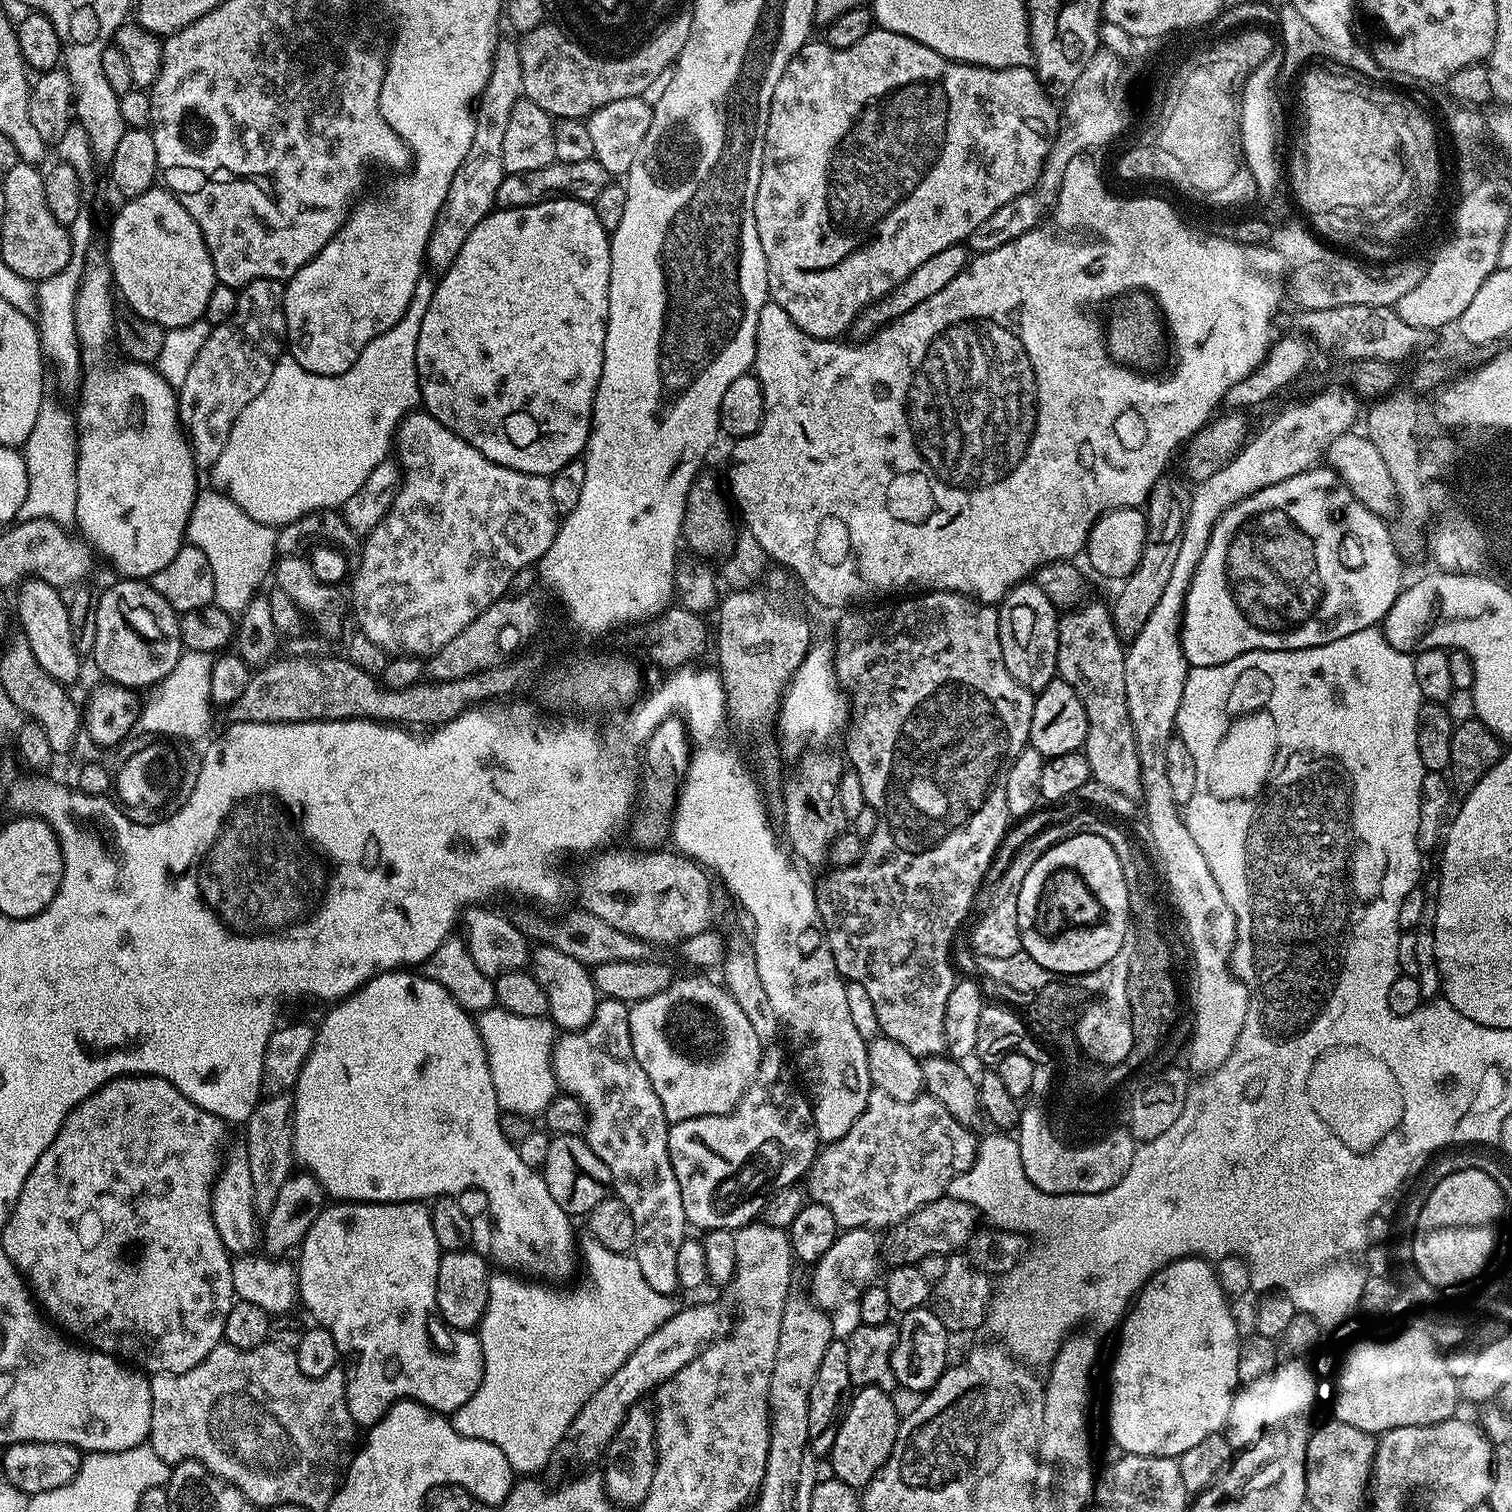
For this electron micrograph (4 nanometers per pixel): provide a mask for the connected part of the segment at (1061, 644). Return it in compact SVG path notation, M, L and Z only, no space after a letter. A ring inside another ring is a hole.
M1085 603L1059 617L1056 671L1078 694L1086 710L1088 729L1083 753L1092 771L1091 779L1104 783L1124 795L1141 795L1140 763L1134 730L1126 706L1125 645L1112 625L1109 605Z

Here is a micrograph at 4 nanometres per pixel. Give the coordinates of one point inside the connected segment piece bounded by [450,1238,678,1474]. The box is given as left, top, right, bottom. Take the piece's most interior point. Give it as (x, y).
(546, 1353)

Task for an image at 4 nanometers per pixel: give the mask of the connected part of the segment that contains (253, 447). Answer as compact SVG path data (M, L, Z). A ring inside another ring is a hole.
M421 278L416 283L412 301L404 317L390 331L378 334L378 338L369 340L365 348L360 349L358 362L354 362L354 366L350 366L350 370L346 370L340 376L319 376L298 366L296 359L290 354L281 356L279 362L274 366L274 374L270 374L270 382L266 382L266 390L262 390L262 394L258 394L258 398L254 398L254 402L250 402L250 406L246 406L246 410L242 410L242 414L238 414L238 418L230 430L226 450L222 450L220 461L210 469L210 476L216 479L215 487L222 490L224 495L231 498L246 514L250 514L250 518L273 526L289 524L312 512L319 512L321 508L339 509L346 502L346 498L352 497L362 487L362 482L366 482L366 478L370 478L370 470L374 470L374 466L383 464L389 459L394 448L394 433L397 425L400 424L404 416L421 403L420 383L416 369L418 330L422 330L422 318L426 318L426 310L430 306L433 287L433 281Z

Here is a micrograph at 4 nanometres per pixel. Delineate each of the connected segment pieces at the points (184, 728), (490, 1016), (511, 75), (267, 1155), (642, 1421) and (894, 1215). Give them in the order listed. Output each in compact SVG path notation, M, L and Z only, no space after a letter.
M181 651L180 660L174 666L174 670L170 670L165 680L160 681L158 687L151 693L152 698L143 705L142 728L144 724L148 732L158 732L162 738L178 736L182 742L196 740L199 736L206 735L212 728L212 711L214 711L211 694L213 663L213 653Z
M490 1007L475 1017L476 1028L486 1050L490 1066L490 1078L494 1082L494 1094L501 1109L506 1112L517 1112L523 1116L535 1117L543 1113L544 1107L557 1095L556 1075L552 1073L552 1046L554 1043L554 1025L551 1019L535 1016L522 1018L522 1014L510 1014L505 1008Z
M501 39L492 59L490 78L474 105L474 142L470 142L470 150L466 150L466 158L462 166L458 166L454 182L450 182L446 202L440 207L428 243L424 245L427 267L432 267L436 274L443 274L451 266L454 258L458 258L458 250L462 250L462 242L470 238L470 230L474 230L474 226L478 226L478 222L482 222L482 218L497 207L498 186L502 186L502 178L506 174L502 162L502 141L506 138L510 110L514 110L514 102L523 96L520 49L513 41L511 44Z
M272 1094L261 1099L252 1112L252 1117L246 1121L248 1137L246 1143L250 1154L250 1178L254 1181L254 1210L257 1217L263 1218L274 1210L274 1202L278 1199L278 1190L282 1190L282 1182L286 1182L294 1172L294 1157L292 1154L292 1129L296 1127L294 1115L294 1100L288 1094Z
M633 1406L628 1409L628 1416L622 1422L622 1426L614 1434L610 1446L602 1457L604 1472L604 1494L609 1503L620 1508L639 1509L643 1504L646 1494L650 1494L650 1482L654 1478L656 1469L656 1423L653 1415L641 1406Z
M873 1090L854 1126L817 1151L806 1173L807 1195L826 1206L841 1229L887 1229L924 1204L943 1197L948 1184L976 1163L978 1136L968 1128L929 1094L902 1102Z

